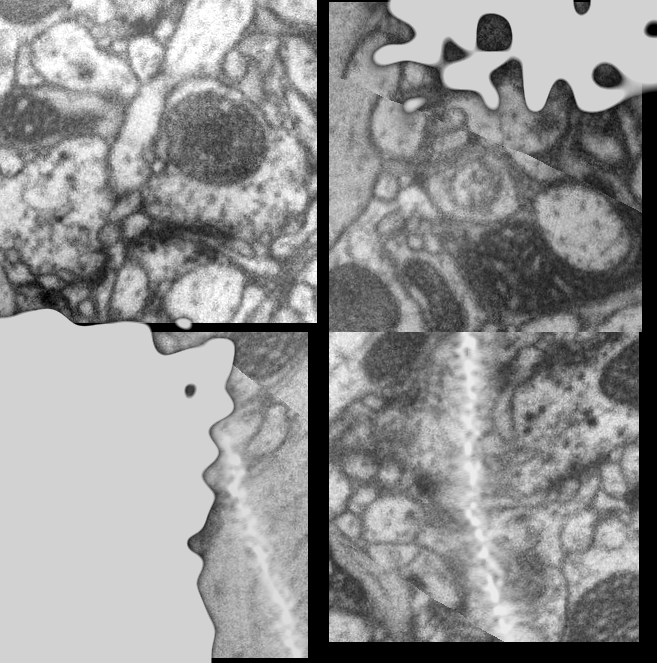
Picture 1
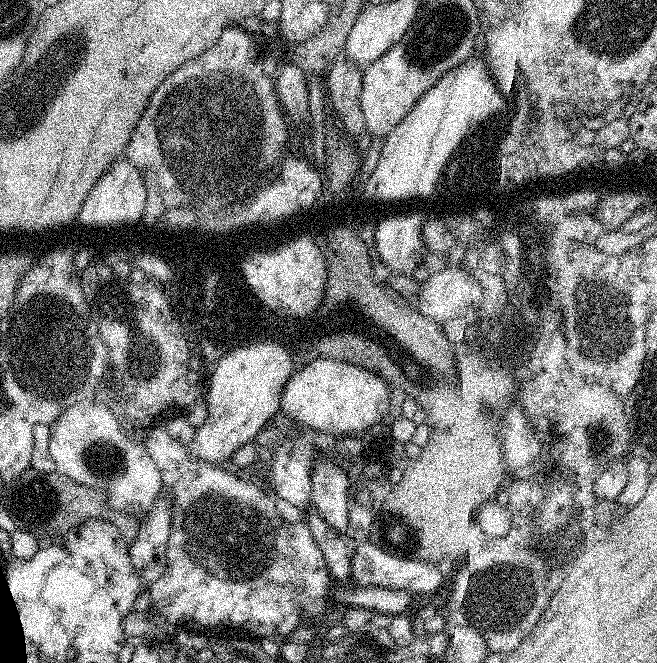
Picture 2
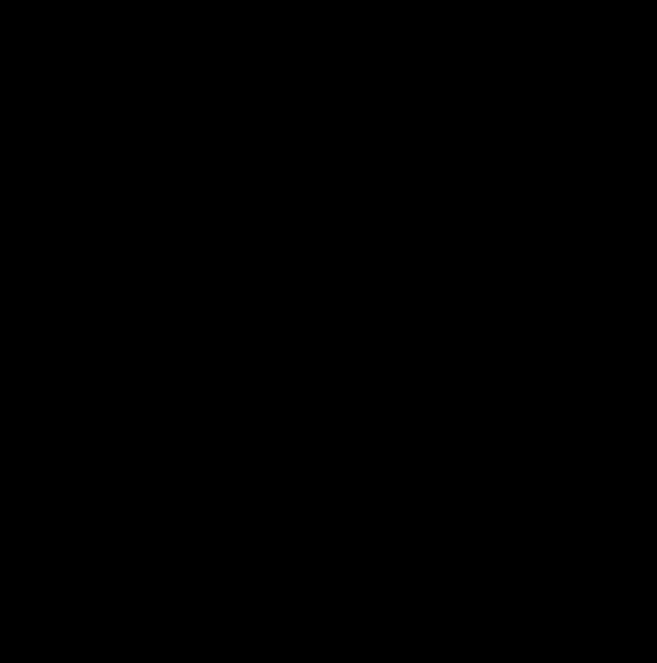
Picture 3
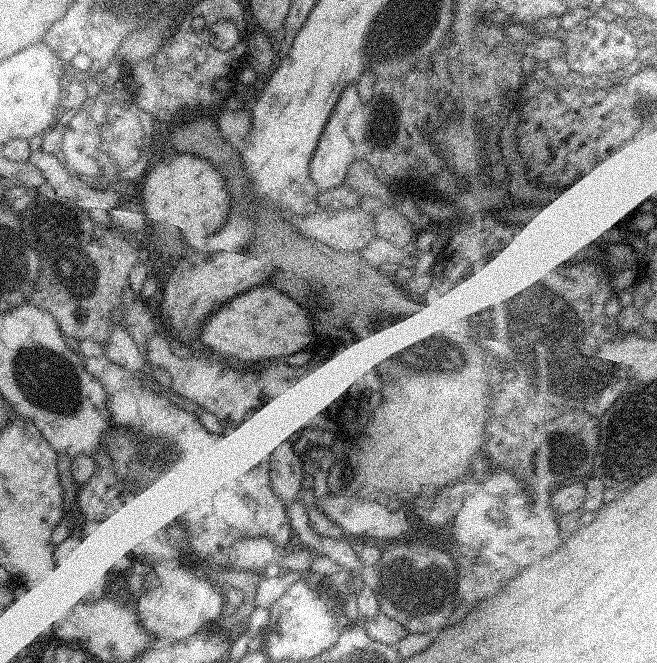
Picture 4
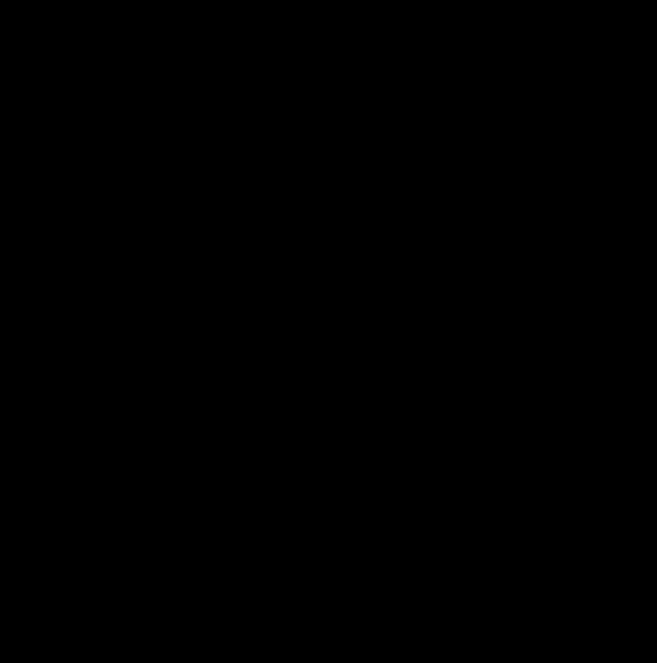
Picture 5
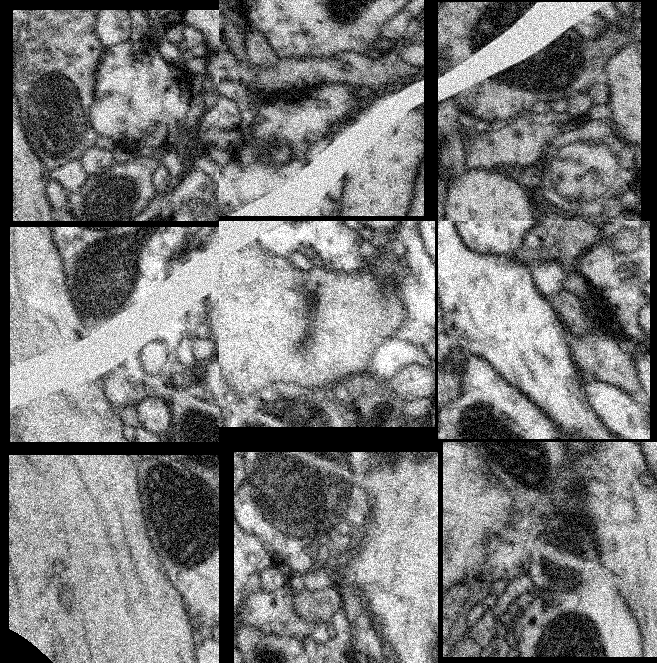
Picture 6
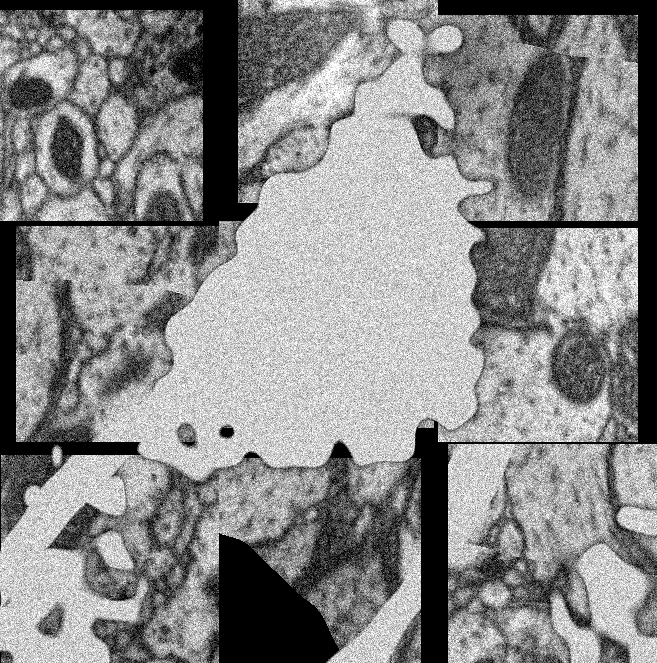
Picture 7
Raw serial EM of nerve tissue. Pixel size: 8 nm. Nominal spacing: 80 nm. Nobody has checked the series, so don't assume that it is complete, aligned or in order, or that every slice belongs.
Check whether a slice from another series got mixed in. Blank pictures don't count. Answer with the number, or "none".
7

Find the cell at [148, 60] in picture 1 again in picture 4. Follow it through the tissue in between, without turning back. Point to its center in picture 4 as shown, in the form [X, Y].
[166, 450]

